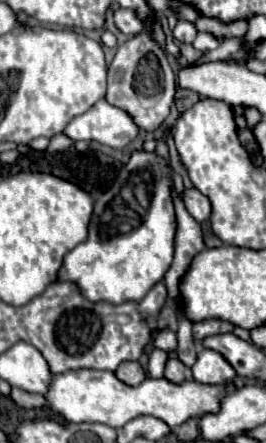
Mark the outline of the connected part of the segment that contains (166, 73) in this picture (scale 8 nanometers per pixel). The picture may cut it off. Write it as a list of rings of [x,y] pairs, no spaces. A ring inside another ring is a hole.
[[[141,31],[117,49],[113,63],[109,65],[105,99],[111,105],[127,111],[139,129],[149,133],[161,129],[175,101],[175,91],[175,73],[169,67],[167,53],[151,41],[147,31]]]

